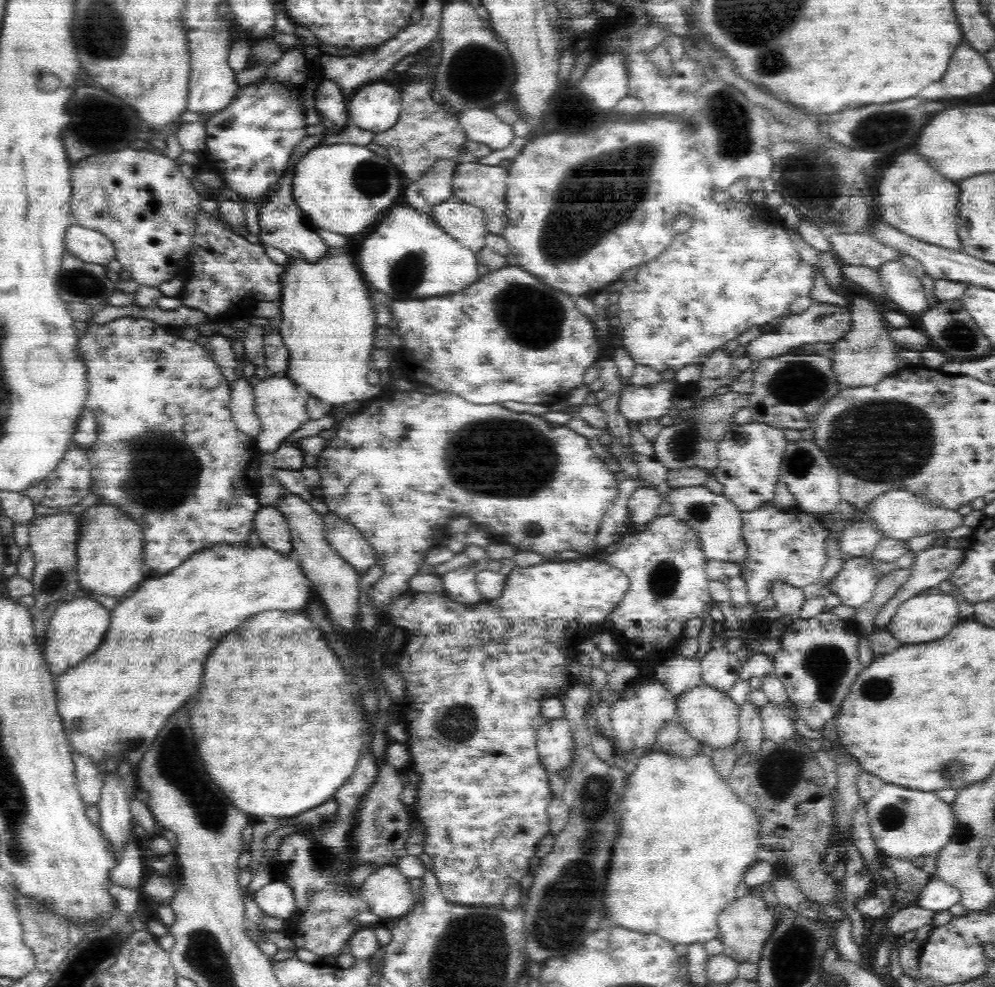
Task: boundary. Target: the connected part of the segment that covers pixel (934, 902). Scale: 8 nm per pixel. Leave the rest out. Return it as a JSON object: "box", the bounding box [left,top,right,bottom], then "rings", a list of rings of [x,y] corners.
{"box":[915,874,961,911],"rings":[[[933,874],[923,886],[915,902],[919,907],[933,911],[946,910],[961,900],[960,891],[942,877]]]}

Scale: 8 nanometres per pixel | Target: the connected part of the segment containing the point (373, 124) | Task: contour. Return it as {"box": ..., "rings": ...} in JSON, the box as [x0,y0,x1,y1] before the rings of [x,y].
{"box":[347,79,401,135],"rings":[[[380,79],[361,86],[350,98],[347,108],[349,117],[353,119],[352,125],[371,131],[375,135],[390,130],[398,122],[401,106],[401,91],[395,89],[392,83]]]}

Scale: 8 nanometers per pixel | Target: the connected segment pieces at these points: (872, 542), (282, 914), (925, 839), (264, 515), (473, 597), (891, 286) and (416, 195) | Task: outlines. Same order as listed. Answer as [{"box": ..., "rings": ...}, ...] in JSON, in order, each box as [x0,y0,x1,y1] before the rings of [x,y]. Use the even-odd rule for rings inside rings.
[{"box":[837,518,887,557],"rings":[[[869,518],[857,523],[850,522],[837,536],[840,552],[852,557],[864,557],[867,553],[872,553],[880,540],[887,538],[876,522]]]},{"box":[253,878,297,920],"rings":[[[277,878],[256,891],[253,898],[264,913],[279,920],[289,920],[297,910],[292,889]]]},{"box":[865,783,956,860],"rings":[[[884,783],[865,803],[865,807],[874,843],[883,856],[913,860],[917,856],[936,854],[950,842],[956,827],[952,806],[934,795],[934,791],[926,792]]]},{"box":[255,506,291,556],"rings":[[[261,506],[255,515],[255,532],[263,546],[291,556],[291,531],[282,512],[275,506]]]},{"box":[440,562,483,604],"rings":[[[474,562],[466,564],[464,568],[451,570],[440,576],[445,590],[451,598],[459,604],[478,604],[483,598],[476,584],[477,574],[480,568]]]},{"box":[877,260,928,314],"rings":[[[900,260],[885,263],[877,270],[885,296],[898,304],[906,314],[919,314],[928,309],[928,298],[920,278],[916,277],[917,273]]]},{"box":[403,159,458,211],"rings":[[[438,159],[427,171],[422,178],[417,181],[407,182],[403,192],[406,196],[406,202],[410,207],[418,210],[429,211],[435,204],[445,201],[453,196],[452,180],[454,178],[454,170],[458,166],[456,159]]]}]

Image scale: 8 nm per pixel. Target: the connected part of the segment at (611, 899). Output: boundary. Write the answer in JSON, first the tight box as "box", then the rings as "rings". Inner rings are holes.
{"box":[606,748,763,945],"rings":[[[655,748],[648,751],[642,751],[638,754],[638,761],[635,764],[636,769],[629,774],[623,782],[623,794],[620,796],[618,821],[619,836],[614,842],[614,850],[612,850],[612,862],[610,862],[610,870],[608,870],[608,880],[606,880],[606,910],[608,910],[608,920],[612,920],[614,924],[620,925],[628,930],[638,930],[645,934],[656,934],[674,945],[694,944],[694,942],[708,942],[708,940],[720,937],[718,918],[719,914],[726,908],[726,905],[736,900],[736,888],[742,882],[745,872],[758,861],[757,852],[763,843],[760,842],[757,814],[750,805],[740,801],[736,797],[736,793],[732,791],[729,783],[724,781],[714,767],[712,767],[712,759],[700,753],[689,757],[678,757],[678,755],[670,755],[664,751]]]}

